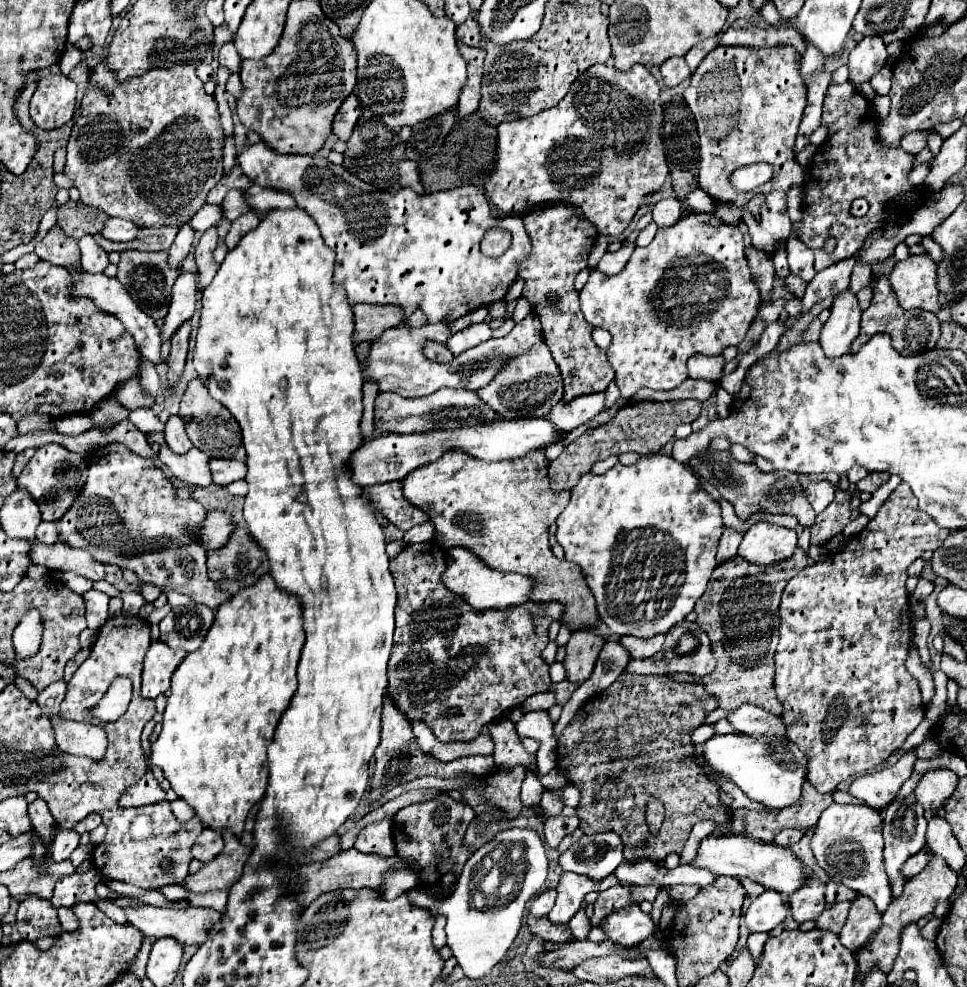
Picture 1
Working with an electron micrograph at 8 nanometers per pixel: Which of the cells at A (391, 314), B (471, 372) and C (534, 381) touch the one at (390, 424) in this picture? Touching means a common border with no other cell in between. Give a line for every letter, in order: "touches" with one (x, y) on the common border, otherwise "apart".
A: apart
B: touches (427, 394)
C: touches (486, 404)

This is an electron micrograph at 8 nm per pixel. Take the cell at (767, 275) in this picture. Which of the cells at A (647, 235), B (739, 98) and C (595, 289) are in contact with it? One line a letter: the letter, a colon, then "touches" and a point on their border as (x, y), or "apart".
A: apart
B: touches (761, 249)
C: touches (752, 274)

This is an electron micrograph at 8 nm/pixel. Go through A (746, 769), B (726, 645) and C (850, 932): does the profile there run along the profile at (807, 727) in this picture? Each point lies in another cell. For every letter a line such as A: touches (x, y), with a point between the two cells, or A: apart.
A: touches (801, 752)
B: touches (778, 641)
C: apart

